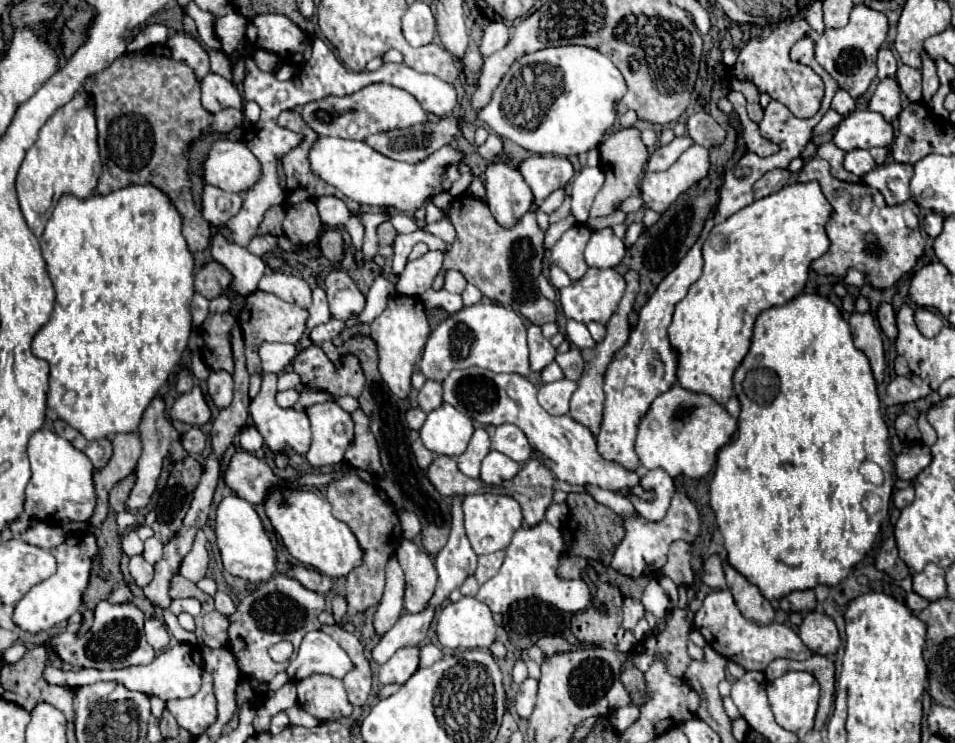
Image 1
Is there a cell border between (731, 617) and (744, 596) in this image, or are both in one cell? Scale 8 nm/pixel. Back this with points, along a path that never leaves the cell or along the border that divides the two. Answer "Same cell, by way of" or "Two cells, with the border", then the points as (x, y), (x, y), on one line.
Two cells, with the border (727, 588), (732, 592), (740, 613), (746, 619), (756, 621), (760, 625), (767, 625), (776, 620)

